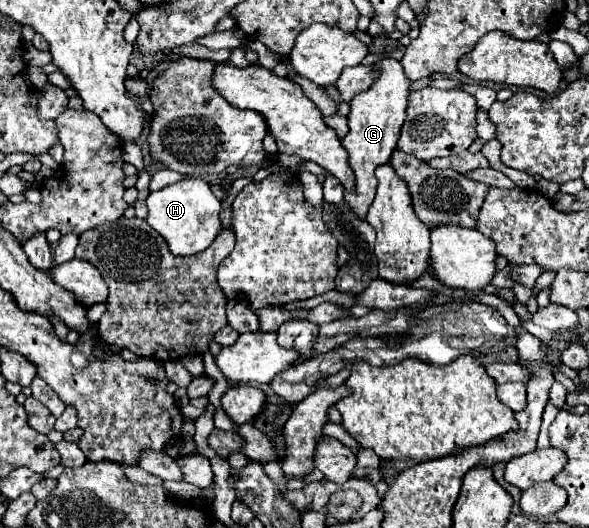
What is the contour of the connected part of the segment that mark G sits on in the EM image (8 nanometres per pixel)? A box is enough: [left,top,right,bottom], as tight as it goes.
[341,58,411,218]

